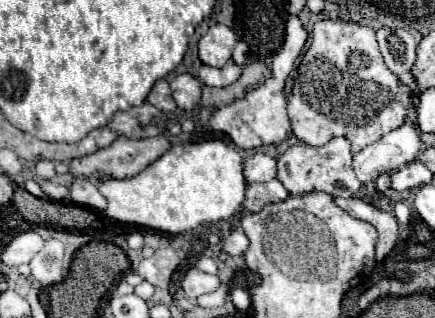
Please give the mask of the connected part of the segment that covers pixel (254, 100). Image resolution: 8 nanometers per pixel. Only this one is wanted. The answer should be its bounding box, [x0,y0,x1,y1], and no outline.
[209,16,307,150]

